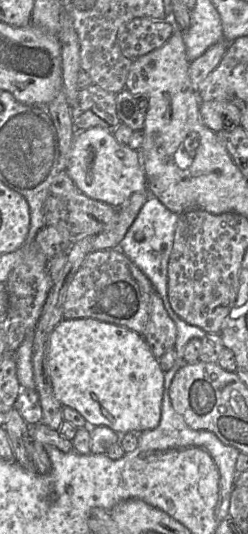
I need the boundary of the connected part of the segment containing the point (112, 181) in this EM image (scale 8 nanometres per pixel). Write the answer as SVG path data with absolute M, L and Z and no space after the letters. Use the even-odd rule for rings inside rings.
M98 126L77 133L74 129L72 148L65 171L81 193L115 208L125 204L132 194L147 189L139 151L118 143L113 133Z

